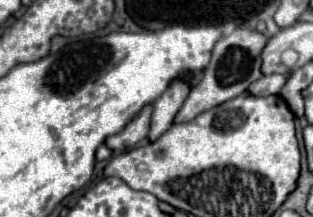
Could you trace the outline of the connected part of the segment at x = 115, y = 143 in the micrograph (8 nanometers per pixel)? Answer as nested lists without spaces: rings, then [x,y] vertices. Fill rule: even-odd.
[[[145,106],[119,134],[115,136],[109,136],[107,138],[107,146],[113,150],[113,152],[125,152],[141,142],[147,140],[147,134],[149,134],[149,122],[151,122],[151,110],[153,106]]]

